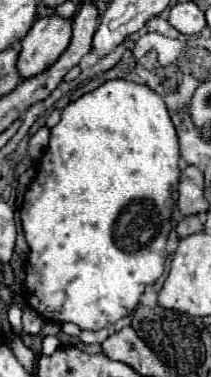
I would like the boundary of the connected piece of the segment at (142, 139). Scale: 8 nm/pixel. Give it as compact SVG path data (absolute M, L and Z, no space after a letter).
M106 80L96 90L80 96L76 102L70 102L62 110L60 122L50 132L48 150L42 156L36 178L32 180L30 188L24 194L24 204L20 210L24 238L30 246L30 254L28 254L28 262L26 262L26 302L28 302L28 306L32 306L46 320L72 322L72 324L78 324L82 330L100 330L104 326L118 322L122 316L132 314L132 310L138 306L142 292L148 286L152 286L164 272L164 262L166 262L164 248L166 248L168 232L172 230L172 224L170 224L170 214L174 208L172 194L174 194L174 188L176 188L176 182L180 176L178 156L180 156L178 154L178 138L176 138L174 124L168 116L166 104L146 84L138 84L138 82L130 82L130 80Z

